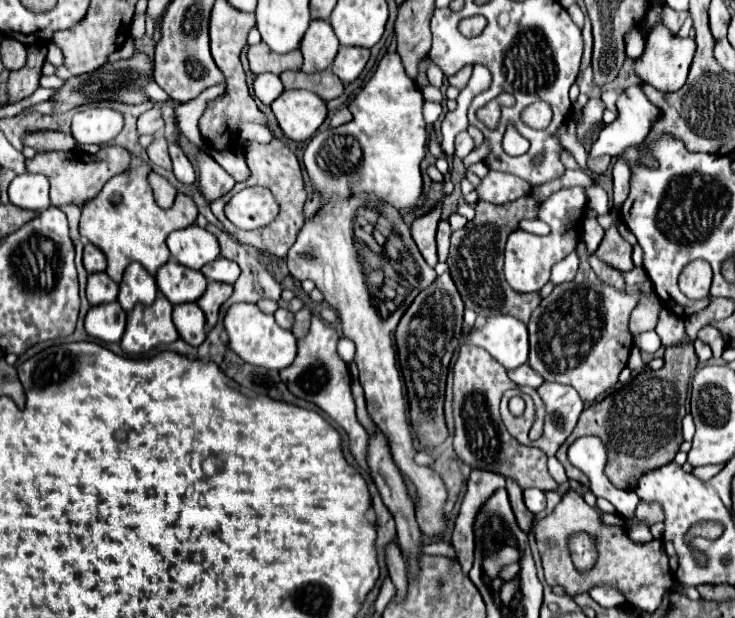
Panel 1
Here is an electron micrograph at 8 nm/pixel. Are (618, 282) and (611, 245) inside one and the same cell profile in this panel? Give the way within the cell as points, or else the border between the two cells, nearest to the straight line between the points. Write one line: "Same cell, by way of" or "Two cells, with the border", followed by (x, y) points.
Two cells, with the border (594, 253), (597, 256), (597, 259), (603, 260), (604, 264), (607, 264), (608, 266), (611, 266), (612, 268), (619, 270), (623, 275)

